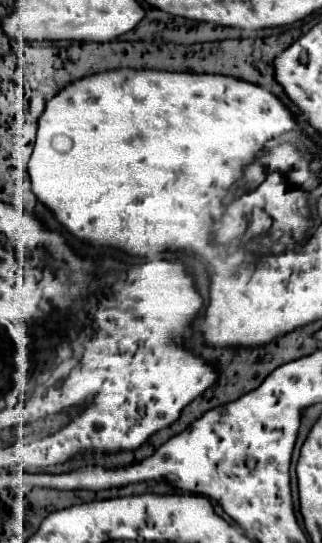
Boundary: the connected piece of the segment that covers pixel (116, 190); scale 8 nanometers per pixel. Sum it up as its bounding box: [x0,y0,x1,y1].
[30,69,302,257]

